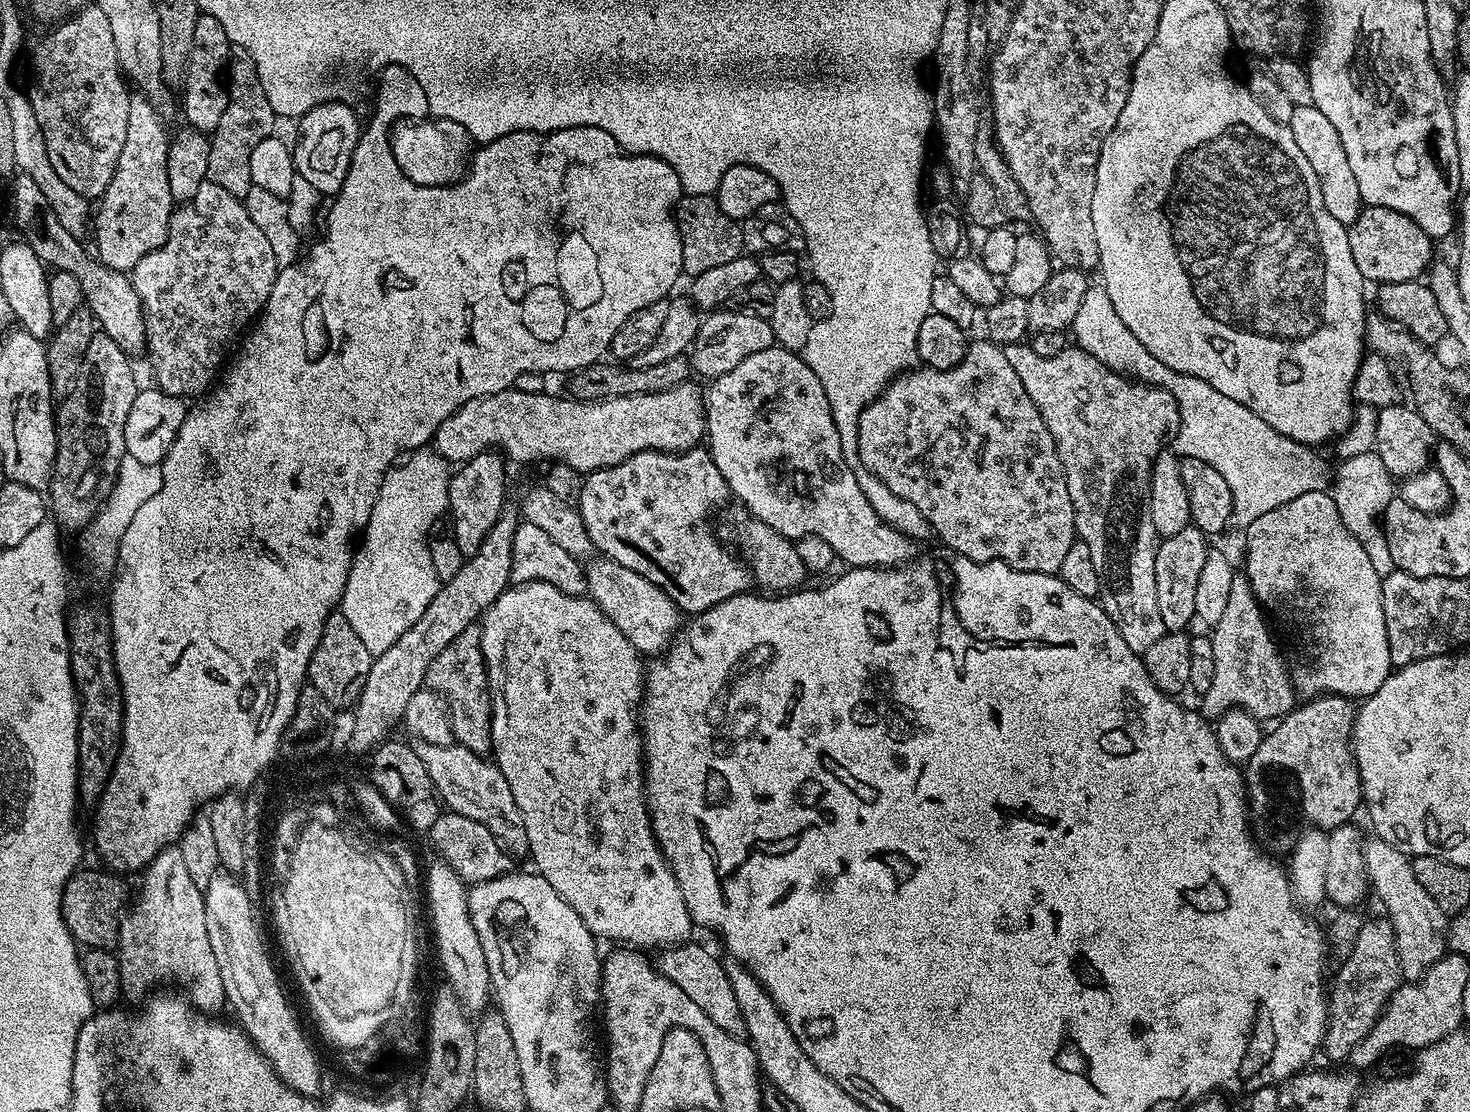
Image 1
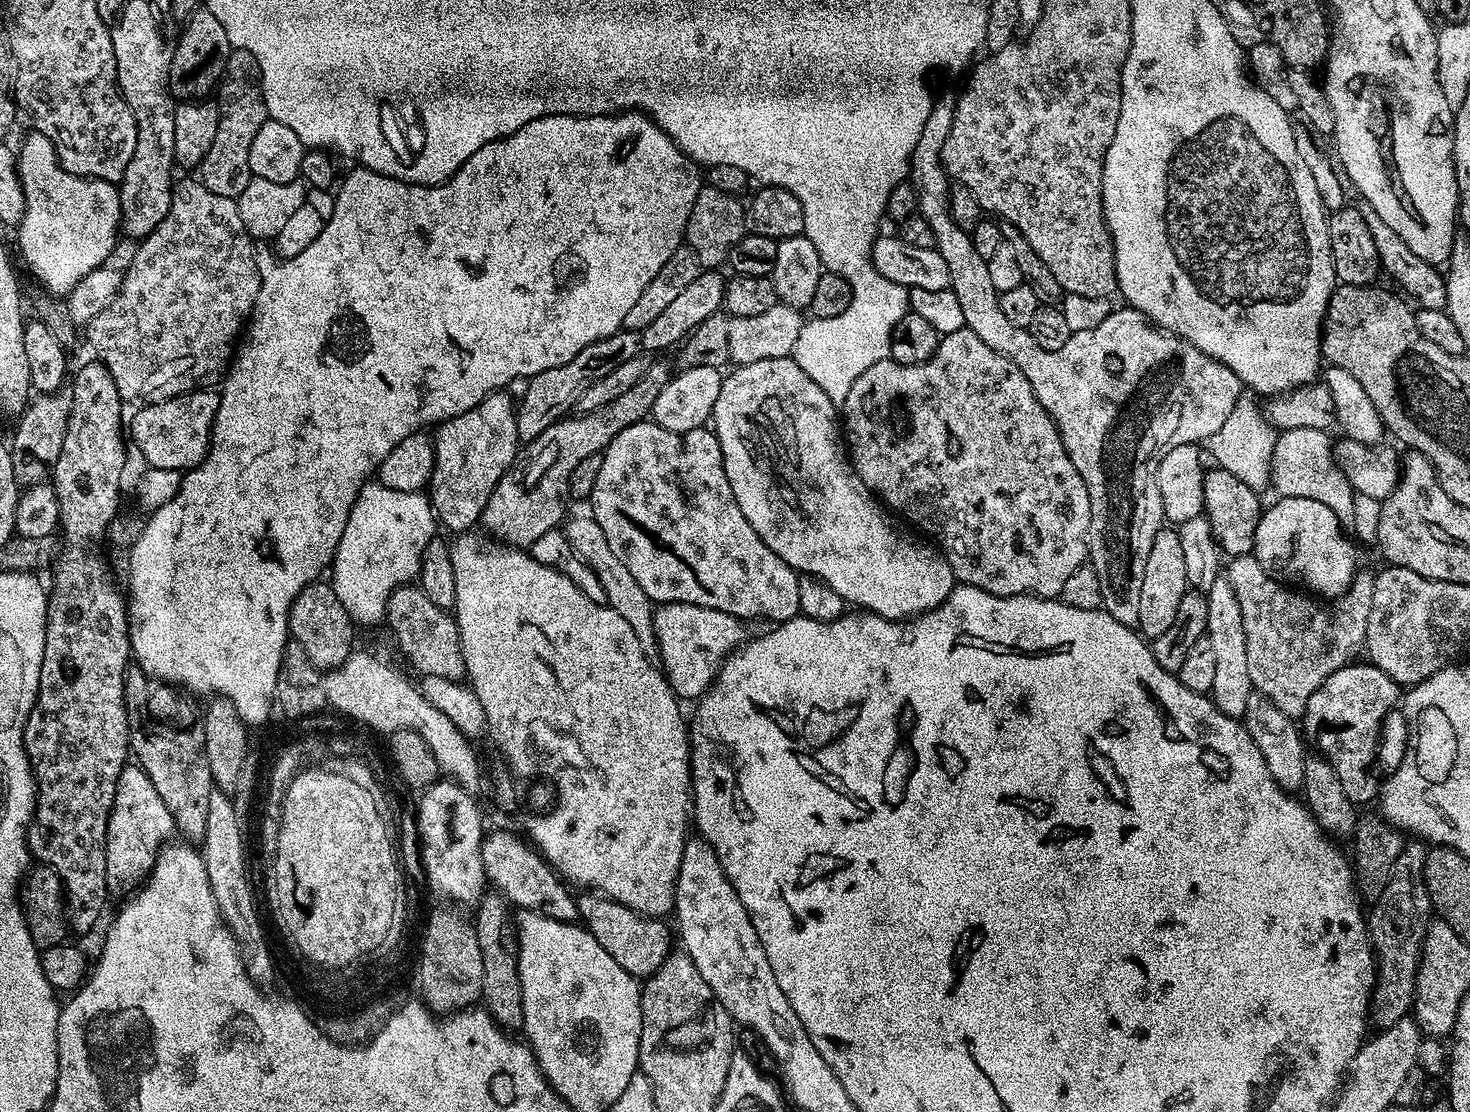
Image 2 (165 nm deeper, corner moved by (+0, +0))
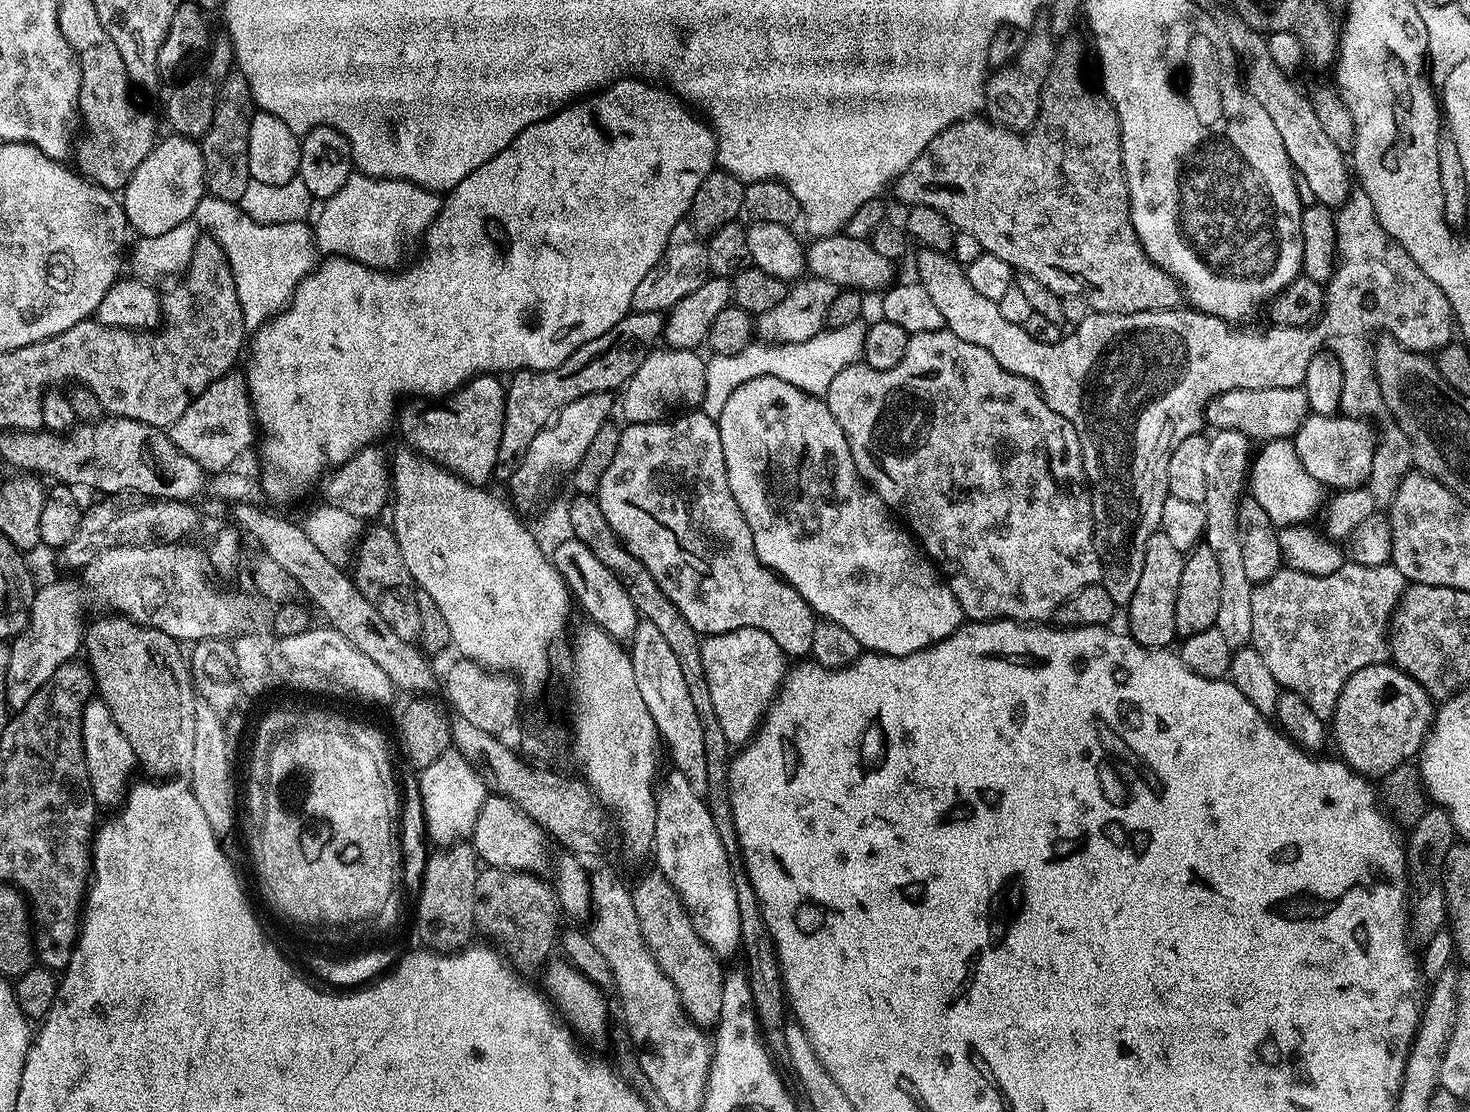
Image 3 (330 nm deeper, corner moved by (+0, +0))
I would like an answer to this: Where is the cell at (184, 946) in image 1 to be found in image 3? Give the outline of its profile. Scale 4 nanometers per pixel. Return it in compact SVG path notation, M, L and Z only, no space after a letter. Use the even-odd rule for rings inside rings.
M89 698L85 701L80 715L80 734L92 798L101 809L112 807L115 809L123 801L130 787L128 775L131 774L132 767L135 769L138 764L134 751L130 748L130 743L126 742L125 735L119 730L118 723L114 722L110 710L99 698Z

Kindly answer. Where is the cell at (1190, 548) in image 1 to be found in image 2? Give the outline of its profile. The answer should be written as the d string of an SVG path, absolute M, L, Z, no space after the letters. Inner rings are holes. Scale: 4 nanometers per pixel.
M1162 526L1158 534L1154 534L1150 555L1146 557L1146 571L1142 573L1138 631L1145 641L1158 639L1162 634L1166 634L1166 630L1170 630L1170 626L1174 626L1178 618L1178 606L1182 603L1182 594L1189 591L1180 533L1175 527Z

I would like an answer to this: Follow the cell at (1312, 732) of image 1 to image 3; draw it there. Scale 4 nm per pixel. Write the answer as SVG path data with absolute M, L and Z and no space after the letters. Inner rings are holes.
M1391 663L1371 664L1358 670L1358 674L1350 674L1346 686L1342 686L1342 694L1338 694L1330 721L1330 736L1333 741L1336 739L1339 759L1348 767L1353 768L1359 776L1381 778L1398 765L1409 763L1419 753L1433 719L1434 701L1418 681Z

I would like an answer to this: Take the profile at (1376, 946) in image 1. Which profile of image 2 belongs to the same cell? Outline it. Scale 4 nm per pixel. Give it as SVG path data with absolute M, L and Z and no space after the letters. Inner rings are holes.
M1405 843L1395 859L1386 888L1366 916L1368 937L1376 954L1376 986L1372 989L1370 1020L1380 1030L1405 1019L1412 1012L1412 1001L1416 999L1416 966L1420 962L1420 946L1424 943L1429 917L1434 912L1424 881L1427 853L1428 848L1423 843Z

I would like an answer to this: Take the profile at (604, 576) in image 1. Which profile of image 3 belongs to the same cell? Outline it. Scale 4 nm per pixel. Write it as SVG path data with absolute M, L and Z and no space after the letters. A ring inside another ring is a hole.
M753 628L704 636L700 648L702 670L710 688L714 713L722 724L729 745L743 746L756 735L764 713L777 699L786 675L784 652L770 634Z

